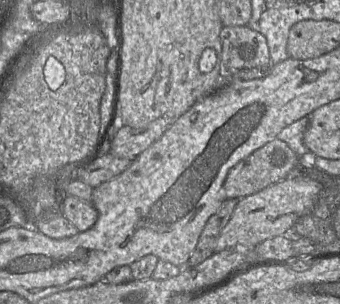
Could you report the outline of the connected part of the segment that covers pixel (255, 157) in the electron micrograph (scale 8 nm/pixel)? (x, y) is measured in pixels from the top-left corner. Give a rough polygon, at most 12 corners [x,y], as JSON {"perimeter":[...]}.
{"perimeter":[[277,137],[227,173],[226,198],[241,199],[298,170]]}

